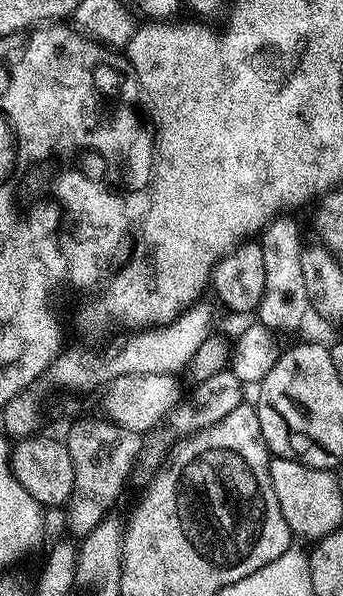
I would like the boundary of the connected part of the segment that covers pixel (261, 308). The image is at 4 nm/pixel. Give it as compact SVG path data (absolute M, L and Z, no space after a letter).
M277 214L261 229L259 233L259 243L263 250L263 274L265 281L263 282L263 298L259 302L255 313L256 319L263 327L278 332L293 332L305 320L305 315L310 315L309 299L307 298L307 285L303 282L303 258L301 257L301 249L303 247L303 239L301 240L301 232L292 215Z

